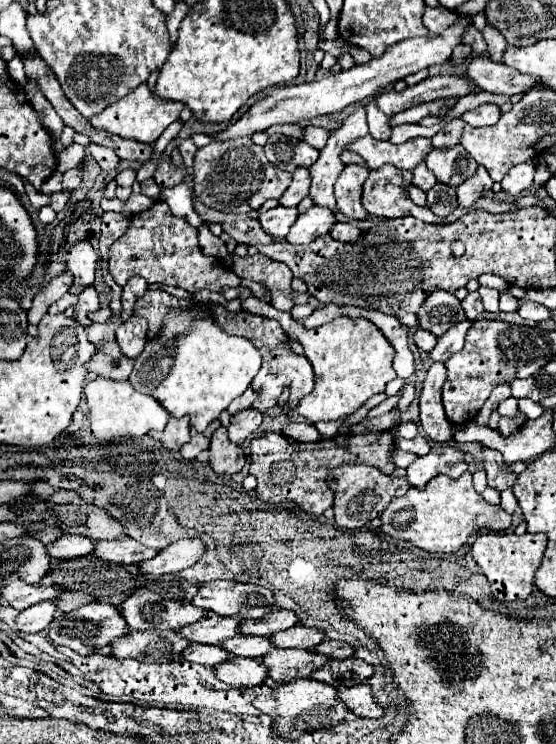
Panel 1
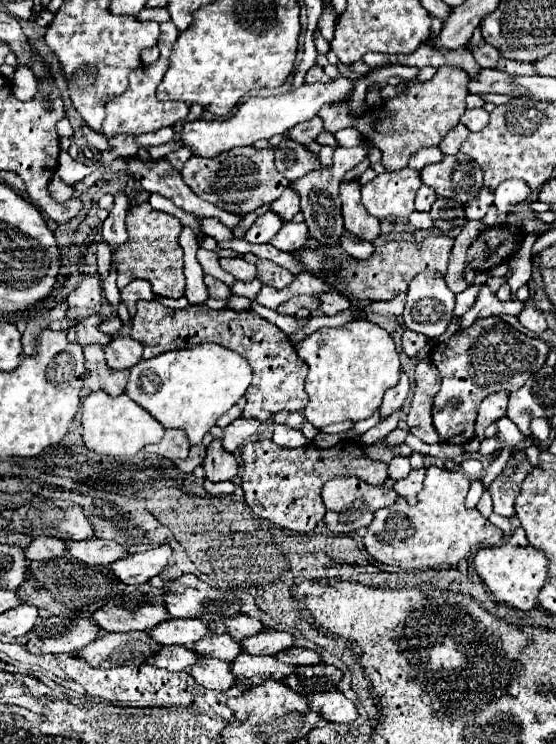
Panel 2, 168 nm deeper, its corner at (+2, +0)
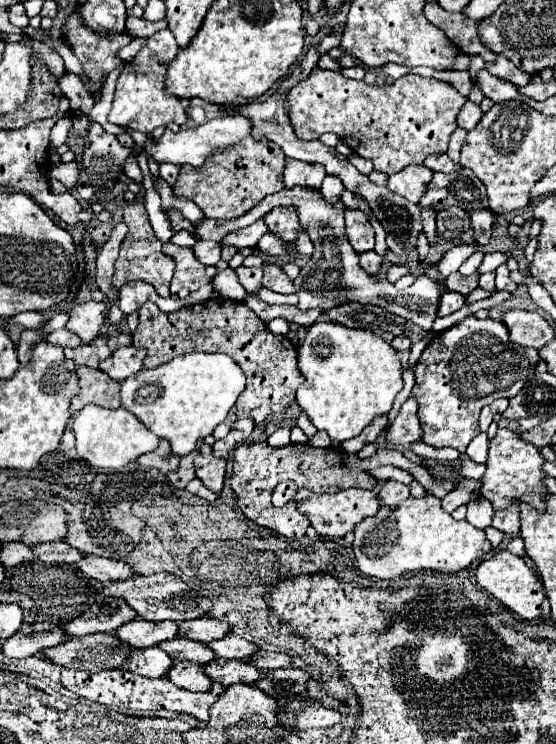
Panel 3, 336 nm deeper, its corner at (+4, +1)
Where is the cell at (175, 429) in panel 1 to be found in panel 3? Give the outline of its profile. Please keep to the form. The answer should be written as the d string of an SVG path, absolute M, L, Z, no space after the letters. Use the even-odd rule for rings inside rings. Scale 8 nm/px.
M159 443L159 447L147 455L141 455L137 459L137 463L145 465L145 467L155 467L161 473L169 473L175 471L179 465L179 459L175 459L175 455L171 455L171 447L167 447L167 443Z

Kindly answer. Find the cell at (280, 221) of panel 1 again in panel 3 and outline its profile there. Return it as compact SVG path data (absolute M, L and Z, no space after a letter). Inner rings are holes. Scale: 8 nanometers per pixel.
M263 219L255 221L253 225L249 227L243 227L239 231L233 231L229 235L223 237L223 245L231 245L231 247L237 247L237 249L243 249L243 247L255 247L255 243L267 233L267 225L263 223Z

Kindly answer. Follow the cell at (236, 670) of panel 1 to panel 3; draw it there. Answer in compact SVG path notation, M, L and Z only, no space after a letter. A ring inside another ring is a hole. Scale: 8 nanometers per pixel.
M187 661L173 663L167 673L167 679L175 687L187 689L187 691L209 691L211 689L211 681L207 679L207 675L203 675L203 669Z

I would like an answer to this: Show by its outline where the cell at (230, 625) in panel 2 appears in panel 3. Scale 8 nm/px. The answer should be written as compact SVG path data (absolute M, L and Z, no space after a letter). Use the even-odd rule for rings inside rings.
M195 619L195 621L183 621L179 623L179 637L187 637L191 641L209 643L215 639L221 639L229 633L229 625L217 619Z

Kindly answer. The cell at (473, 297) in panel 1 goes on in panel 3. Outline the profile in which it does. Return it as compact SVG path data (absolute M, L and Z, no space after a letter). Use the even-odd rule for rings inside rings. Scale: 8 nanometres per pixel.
M447 291L439 297L439 309L437 309L437 315L439 317L445 317L445 315L451 315L455 313L457 309L461 309L465 303L465 297L461 293L453 293L453 291Z

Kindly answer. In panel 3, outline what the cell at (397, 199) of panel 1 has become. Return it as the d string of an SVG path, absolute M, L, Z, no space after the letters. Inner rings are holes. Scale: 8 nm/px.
M409 165L407 169L391 175L387 187L397 195L409 199L411 203L419 203L419 199L423 197L423 191L427 191L431 177L433 177L433 171L429 167Z

